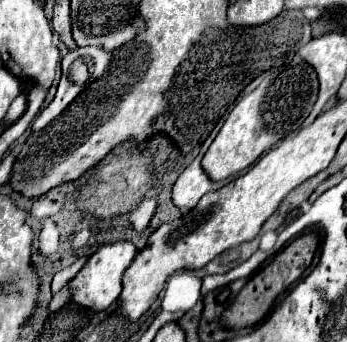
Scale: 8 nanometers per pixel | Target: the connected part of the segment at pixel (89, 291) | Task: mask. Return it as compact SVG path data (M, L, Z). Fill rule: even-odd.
M115 242L101 246L83 266L83 270L69 282L73 302L91 308L91 310L105 310L109 308L121 294L121 276L129 268L129 264L135 260L137 248L133 242Z

